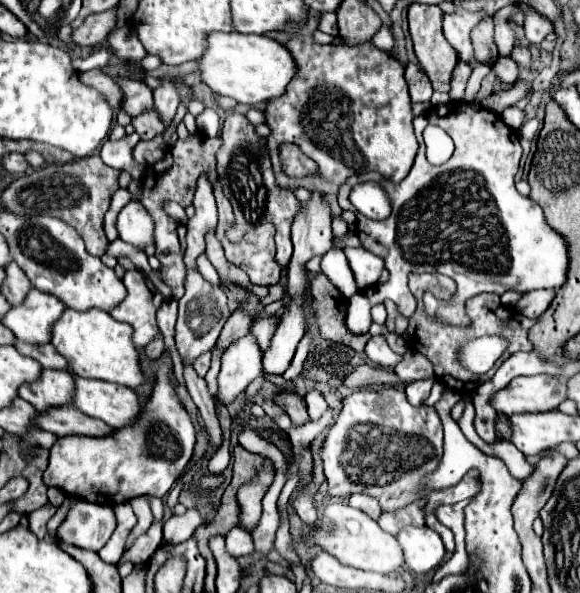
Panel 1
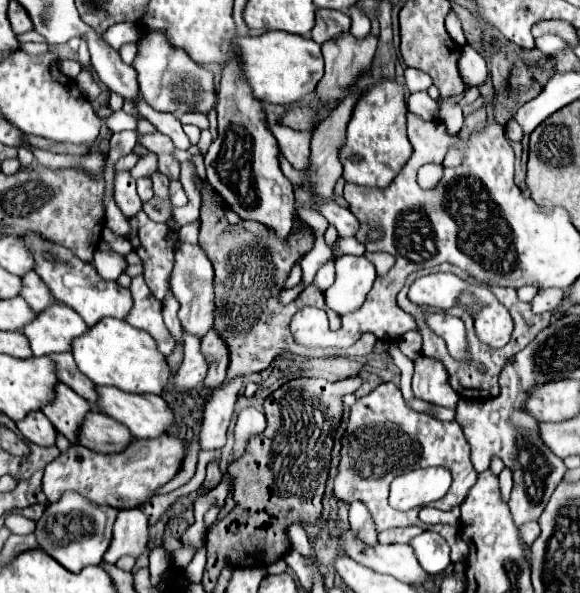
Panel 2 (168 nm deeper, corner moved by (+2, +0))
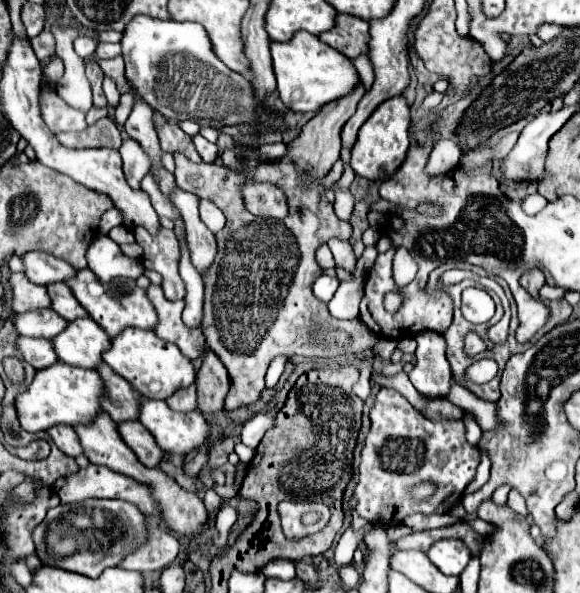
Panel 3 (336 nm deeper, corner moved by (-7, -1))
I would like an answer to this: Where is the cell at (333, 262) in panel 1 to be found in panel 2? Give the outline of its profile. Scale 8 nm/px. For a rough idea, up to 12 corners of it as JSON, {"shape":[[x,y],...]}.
{"shape":[[328,260],[316,274],[314,284],[328,290],[336,280],[334,260]]}

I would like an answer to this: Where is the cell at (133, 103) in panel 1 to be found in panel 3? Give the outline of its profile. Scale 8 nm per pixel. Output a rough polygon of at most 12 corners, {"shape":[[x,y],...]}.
{"shape":[[201,135],[193,137],[197,153],[205,163],[215,163],[219,157],[217,145]]}

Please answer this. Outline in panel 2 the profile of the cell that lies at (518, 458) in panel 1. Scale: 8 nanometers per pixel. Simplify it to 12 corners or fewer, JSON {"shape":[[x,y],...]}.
{"shape":[[512,470],[500,472],[500,490],[504,500],[510,498]]}

